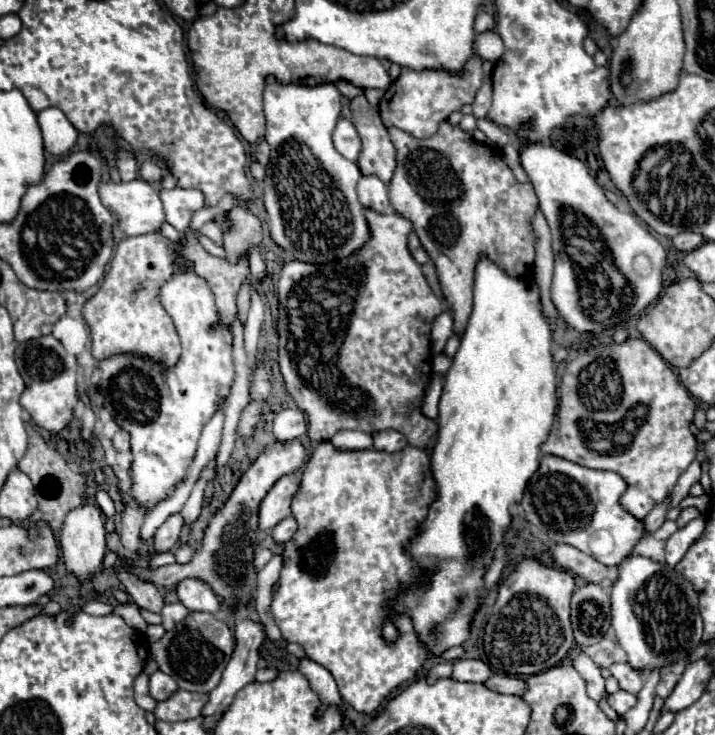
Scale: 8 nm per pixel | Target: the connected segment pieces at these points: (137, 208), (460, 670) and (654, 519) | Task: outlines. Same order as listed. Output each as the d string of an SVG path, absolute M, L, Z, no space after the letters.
M104 180L100 182L100 198L104 206L112 212L114 220L118 222L120 230L126 236L140 236L146 232L156 232L164 224L164 210L158 196L158 188L148 184L146 180L132 180L132 182L112 182Z
M456 660L452 676L460 682L486 682L492 676L492 670L482 660Z
M668 496L664 502L656 504L656 506L650 510L650 514L644 518L644 524L646 524L646 532L648 532L648 534L654 534L654 532L664 524L666 512L670 510L670 500L672 500L672 496Z

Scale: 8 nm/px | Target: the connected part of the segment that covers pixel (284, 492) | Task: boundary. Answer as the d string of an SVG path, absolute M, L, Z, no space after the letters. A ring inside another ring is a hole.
M288 474L276 482L276 486L268 492L264 502L260 504L260 530L274 528L280 520L292 514L290 506L294 496L300 490L300 482L296 476Z

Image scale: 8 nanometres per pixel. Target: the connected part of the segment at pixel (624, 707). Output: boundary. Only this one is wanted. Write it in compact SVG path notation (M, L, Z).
M618 690L614 694L608 696L608 704L618 712L618 714L626 714L632 706L636 706L638 702L638 696L632 694L632 692L626 692L626 690Z

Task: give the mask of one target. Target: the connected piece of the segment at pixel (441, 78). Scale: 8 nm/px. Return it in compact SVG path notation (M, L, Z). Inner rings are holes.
M474 54L462 74L450 74L442 70L422 70L414 72L410 68L402 68L398 80L390 84L386 90L386 98L380 102L380 118L386 128L396 126L408 132L414 138L430 138L438 132L440 122L444 122L454 110L460 110L462 104L472 104L476 90L482 82L482 60Z

